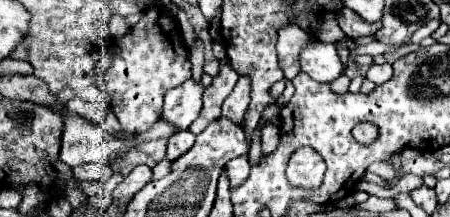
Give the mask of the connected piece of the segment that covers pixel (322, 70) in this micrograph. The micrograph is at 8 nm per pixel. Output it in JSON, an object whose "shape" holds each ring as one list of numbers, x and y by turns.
{"shape":[[310,43,302,51,300,67,318,83,332,83,344,75,344,65,330,43]]}

